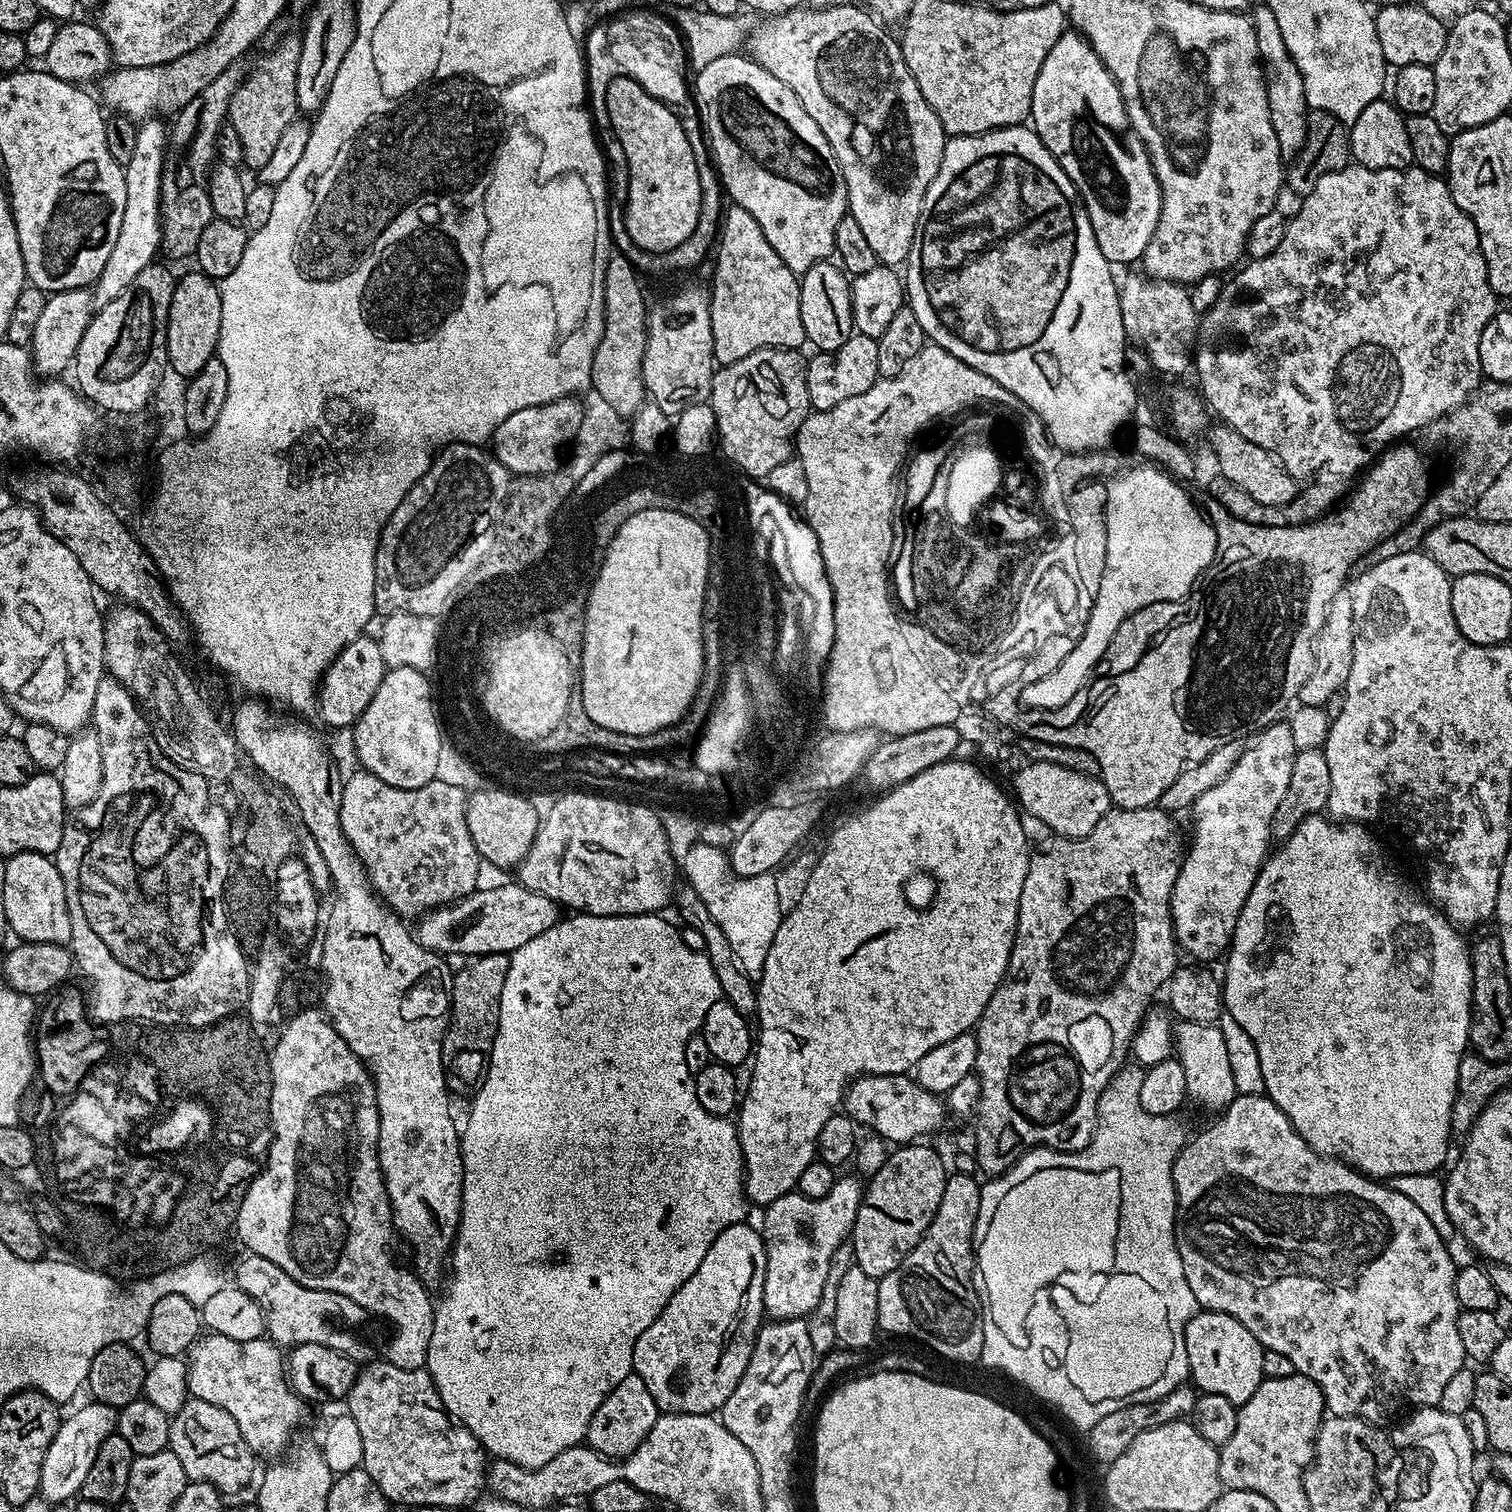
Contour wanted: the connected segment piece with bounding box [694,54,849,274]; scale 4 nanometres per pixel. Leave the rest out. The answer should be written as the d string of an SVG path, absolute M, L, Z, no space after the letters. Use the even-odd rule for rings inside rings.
M733 54L716 58L710 62L710 66L699 69L694 76L694 99L696 111L700 113L700 122L704 125L704 131L708 137L708 147L712 150L712 158L716 165L716 171L720 174L720 182L724 185L727 199L735 207L746 210L746 214L751 214L754 222L762 228L762 234L766 234L766 242L774 246L778 253L778 258L790 266L790 270L797 274L802 274L810 270L810 266L823 264L835 253L834 234L838 230L838 222L842 222L844 216L849 215L848 191L846 190L846 178L842 178L842 170L838 166L838 158L834 158L834 150L830 150L830 142L826 142L826 134L818 130L818 122L806 114L806 106L798 102L798 94L786 86L786 82L778 82L774 74L770 74L762 66L758 66L747 55Z

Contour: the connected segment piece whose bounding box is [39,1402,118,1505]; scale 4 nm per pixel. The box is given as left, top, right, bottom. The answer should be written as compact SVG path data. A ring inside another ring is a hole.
M87 1403L73 1416L65 1415L61 1419L54 1434L54 1442L50 1442L50 1450L43 1459L39 1493L51 1505L67 1503L73 1499L72 1496L75 1497L79 1493L94 1464L98 1446L102 1446L102 1442L106 1442L106 1438L116 1432L117 1409L110 1407L109 1404Z

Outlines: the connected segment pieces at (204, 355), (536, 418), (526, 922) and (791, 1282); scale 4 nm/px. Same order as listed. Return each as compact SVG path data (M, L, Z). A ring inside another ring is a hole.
M191 270L176 280L176 289L168 315L168 367L174 373L190 378L212 360L218 352L222 326L222 298L217 281L205 272Z
M564 396L561 400L555 400L549 404L544 404L541 408L538 406L526 406L526 410L518 410L515 414L510 414L502 426L492 435L490 441L490 451L495 456L503 468L509 473L515 474L520 478L529 478L531 476L542 476L555 473L555 468L560 464L560 451L566 449L573 443L578 434L579 426L582 424L584 405L576 396Z
M513 882L500 884L497 888L481 887L463 900L421 915L420 925L414 928L414 935L421 946L441 954L453 952L456 956L468 956L464 958L499 952L511 954L518 950L518 946L526 946L530 938L538 938L550 930L561 916L561 905L542 894L531 892L519 882Z
M841 1175L826 1198L811 1200L799 1190L793 1190L763 1209L762 1235L766 1246L764 1311L773 1321L808 1318L819 1306L828 1275L832 1272L832 1259L840 1243L843 1240L845 1243L856 1221L860 1201L864 1199L865 1189L855 1180L857 1177L852 1176Z

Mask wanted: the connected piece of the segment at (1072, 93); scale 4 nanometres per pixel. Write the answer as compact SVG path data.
M1065 30L1058 42L1054 42L1054 50L1046 54L1046 62L1042 62L1042 70L1038 70L1038 82L1034 82L1030 124L1076 188L1090 218L1098 250L1108 259L1108 263L1113 266L1132 264L1135 260L1137 263L1143 257L1157 226L1160 188L1147 155L1139 151L1131 152L1124 145L1128 115L1120 97L1120 87L1079 32Z

